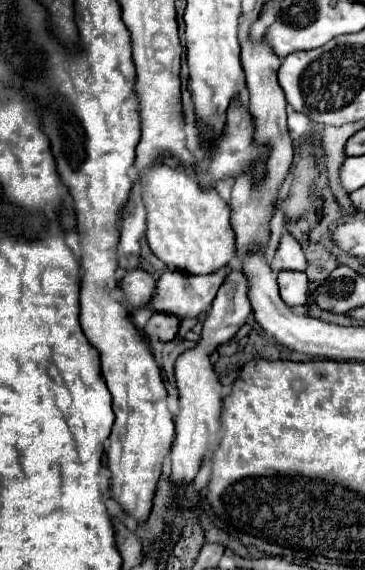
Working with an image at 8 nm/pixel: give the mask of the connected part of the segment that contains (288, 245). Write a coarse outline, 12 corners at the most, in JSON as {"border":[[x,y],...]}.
{"border":[[288,232],[280,238],[270,264],[272,272],[304,272],[308,266],[302,246]]}

